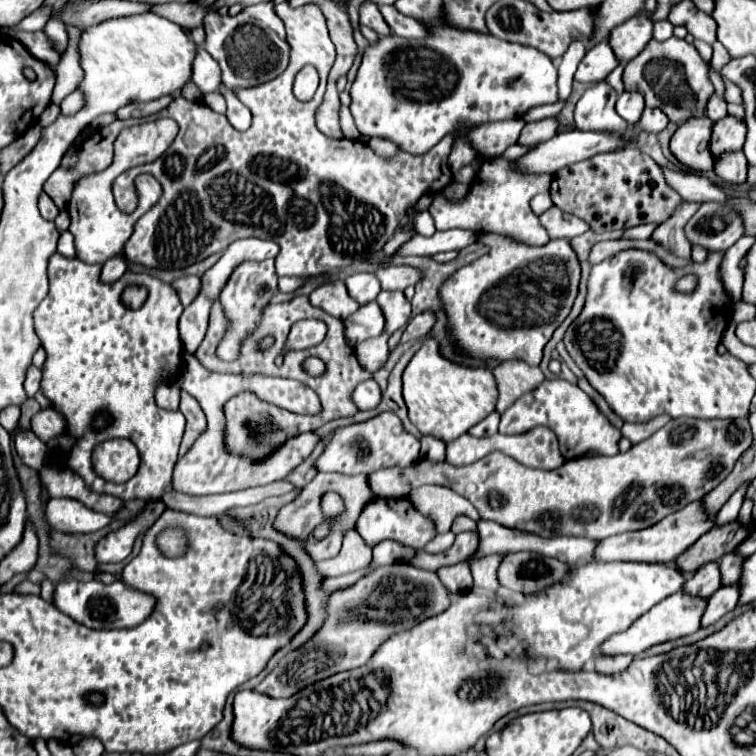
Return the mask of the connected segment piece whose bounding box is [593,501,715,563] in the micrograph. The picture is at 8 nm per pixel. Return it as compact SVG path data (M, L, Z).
M701 503L687 505L685 509L671 513L661 519L657 525L633 533L621 533L607 539L601 539L593 551L593 561L639 561L639 563L669 563L675 561L685 549L689 549L703 533L713 527L715 519L705 515Z

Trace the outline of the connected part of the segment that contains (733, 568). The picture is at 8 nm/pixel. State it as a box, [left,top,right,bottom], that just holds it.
[719,553,743,585]

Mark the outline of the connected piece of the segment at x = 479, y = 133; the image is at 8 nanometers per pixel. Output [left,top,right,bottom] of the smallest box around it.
[469,119,525,159]

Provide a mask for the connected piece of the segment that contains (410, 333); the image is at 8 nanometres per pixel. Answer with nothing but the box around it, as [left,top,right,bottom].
[400,311,435,343]

